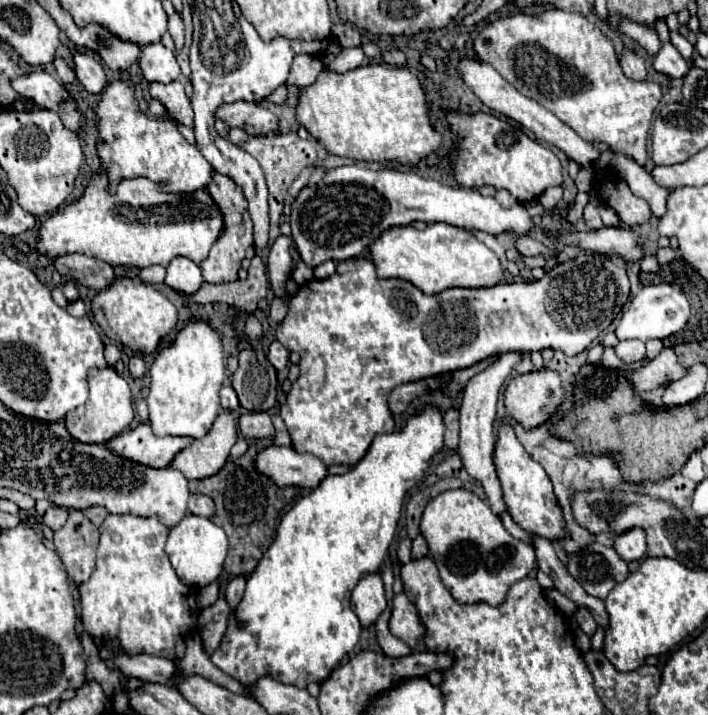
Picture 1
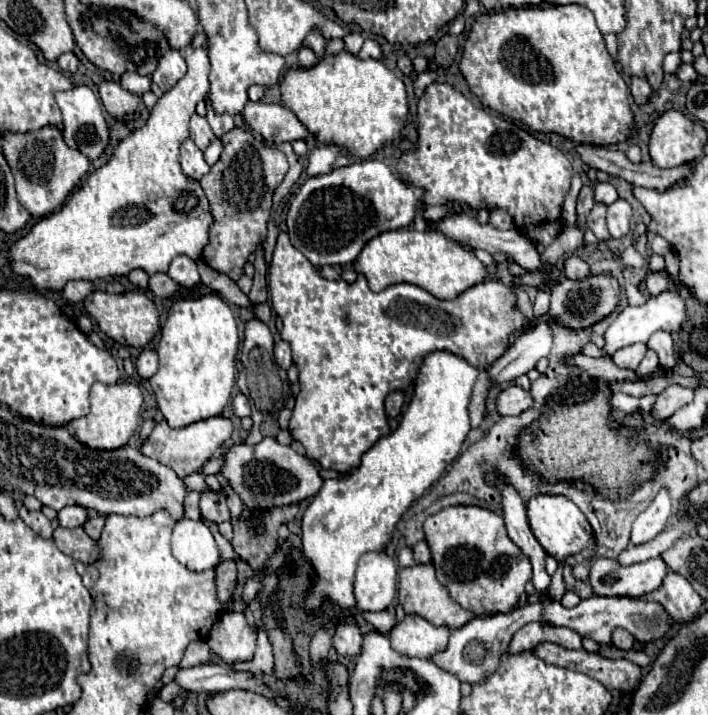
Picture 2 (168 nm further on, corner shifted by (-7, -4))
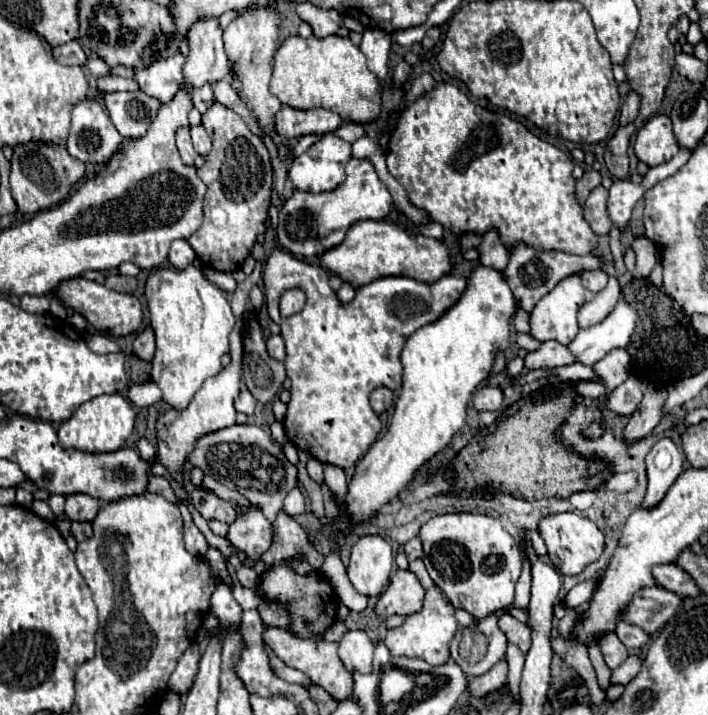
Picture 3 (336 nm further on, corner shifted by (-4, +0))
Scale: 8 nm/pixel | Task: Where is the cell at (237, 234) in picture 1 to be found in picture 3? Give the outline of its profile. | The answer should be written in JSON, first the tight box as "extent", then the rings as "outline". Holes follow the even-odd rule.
{"extent":[188,102,272,272],"outline":[[[214,102],[202,114],[202,126],[210,134],[214,146],[206,156],[206,164],[198,170],[200,180],[208,186],[204,198],[204,222],[188,238],[188,242],[206,266],[222,272],[234,272],[250,254],[256,234],[264,232],[272,194],[270,154],[262,138],[252,134],[242,118],[220,102]]]}

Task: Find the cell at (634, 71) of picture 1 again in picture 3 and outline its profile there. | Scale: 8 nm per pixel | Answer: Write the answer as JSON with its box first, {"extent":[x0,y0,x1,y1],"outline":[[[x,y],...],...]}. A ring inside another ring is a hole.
{"extent":[620,92,640,126],"outline":[[[630,92],[626,102],[622,104],[622,110],[620,110],[620,126],[634,122],[638,116],[638,108],[640,108],[640,96],[636,92]]]}

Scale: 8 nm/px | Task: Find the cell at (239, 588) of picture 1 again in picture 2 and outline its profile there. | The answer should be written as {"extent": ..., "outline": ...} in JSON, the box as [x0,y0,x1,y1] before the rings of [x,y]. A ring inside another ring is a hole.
{"extent":[207,612,257,664],"outline":[[[243,612],[219,616],[213,624],[207,644],[227,664],[235,660],[251,660],[257,642],[257,628],[247,622]]]}

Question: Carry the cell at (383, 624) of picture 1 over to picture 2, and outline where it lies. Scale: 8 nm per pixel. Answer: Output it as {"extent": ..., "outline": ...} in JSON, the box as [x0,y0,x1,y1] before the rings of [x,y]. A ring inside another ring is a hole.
{"extent":[363,610,397,636],"outline":[[[383,610],[383,612],[367,612],[367,614],[363,614],[363,616],[365,616],[367,622],[371,622],[371,624],[375,626],[377,632],[381,632],[381,634],[385,634],[385,636],[389,636],[389,632],[393,630],[393,626],[397,624],[395,614],[389,612],[389,610]]]}

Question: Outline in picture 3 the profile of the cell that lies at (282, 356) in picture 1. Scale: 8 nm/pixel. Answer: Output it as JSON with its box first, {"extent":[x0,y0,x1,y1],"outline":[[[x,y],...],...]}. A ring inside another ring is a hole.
{"extent":[266,336,286,362],"outline":[[[270,336],[270,338],[266,340],[266,348],[268,348],[268,354],[270,354],[274,360],[282,362],[282,360],[286,358],[286,350],[284,350],[284,340],[282,340],[282,336]]]}

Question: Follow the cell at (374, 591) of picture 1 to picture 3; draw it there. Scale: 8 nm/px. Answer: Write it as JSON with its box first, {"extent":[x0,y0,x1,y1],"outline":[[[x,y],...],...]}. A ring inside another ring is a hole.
{"extent":[348,536,392,596],"outline":[[[360,536],[348,562],[350,582],[364,596],[378,596],[388,584],[392,562],[392,548],[382,536]]]}

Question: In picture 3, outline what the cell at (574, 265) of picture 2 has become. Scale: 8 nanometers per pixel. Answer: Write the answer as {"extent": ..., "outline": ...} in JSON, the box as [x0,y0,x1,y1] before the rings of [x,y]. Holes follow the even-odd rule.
{"extent":[582,270,608,294],"outline":[[[592,270],[592,272],[582,272],[582,282],[584,282],[584,288],[598,294],[606,282],[608,282],[608,274],[602,272],[602,270]]]}

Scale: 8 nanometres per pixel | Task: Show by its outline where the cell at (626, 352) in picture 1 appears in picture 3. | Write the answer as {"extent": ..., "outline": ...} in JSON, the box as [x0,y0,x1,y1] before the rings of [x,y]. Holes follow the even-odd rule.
{"extent":[592,348,630,392],"outline":[[[616,348],[592,368],[598,376],[598,382],[604,384],[608,392],[612,392],[616,386],[620,386],[628,378],[628,366],[630,366],[628,352],[624,348]]]}

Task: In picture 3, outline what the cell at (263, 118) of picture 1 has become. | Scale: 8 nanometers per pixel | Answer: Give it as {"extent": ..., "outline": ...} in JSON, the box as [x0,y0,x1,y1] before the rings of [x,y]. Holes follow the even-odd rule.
{"extent":[276,106,344,138],"outline":[[[286,106],[276,114],[276,132],[284,138],[300,138],[306,134],[326,134],[326,132],[334,132],[342,124],[344,124],[342,116],[326,108],[296,110]]]}

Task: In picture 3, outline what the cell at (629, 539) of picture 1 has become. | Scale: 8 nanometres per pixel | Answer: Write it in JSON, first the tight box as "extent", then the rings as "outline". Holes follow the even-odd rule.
{"extent":[642,438,684,508],"outline":[[[662,438],[650,448],[650,452],[646,454],[648,492],[642,504],[644,508],[656,506],[662,500],[670,484],[674,484],[674,480],[680,476],[682,464],[684,464],[684,454],[670,438]]]}

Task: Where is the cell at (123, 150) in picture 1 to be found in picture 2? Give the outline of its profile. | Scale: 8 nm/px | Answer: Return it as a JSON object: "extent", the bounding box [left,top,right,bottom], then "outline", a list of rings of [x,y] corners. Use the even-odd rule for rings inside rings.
{"extent":[179,140,211,180],"outline":[[[185,140],[181,144],[181,152],[179,152],[179,162],[181,162],[181,168],[183,168],[183,174],[191,180],[201,180],[201,176],[205,176],[211,166],[205,162],[203,158],[203,152],[193,144],[193,140]]]}

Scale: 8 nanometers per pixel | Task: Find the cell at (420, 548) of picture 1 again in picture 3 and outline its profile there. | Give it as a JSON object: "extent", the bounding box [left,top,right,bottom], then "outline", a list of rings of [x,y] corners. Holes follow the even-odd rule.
{"extent":[404,538,424,562],"outline":[[[420,538],[408,540],[408,542],[404,544],[404,552],[406,552],[406,556],[408,556],[410,562],[416,560],[416,558],[422,558],[424,552],[422,552],[422,542],[420,542]]]}

